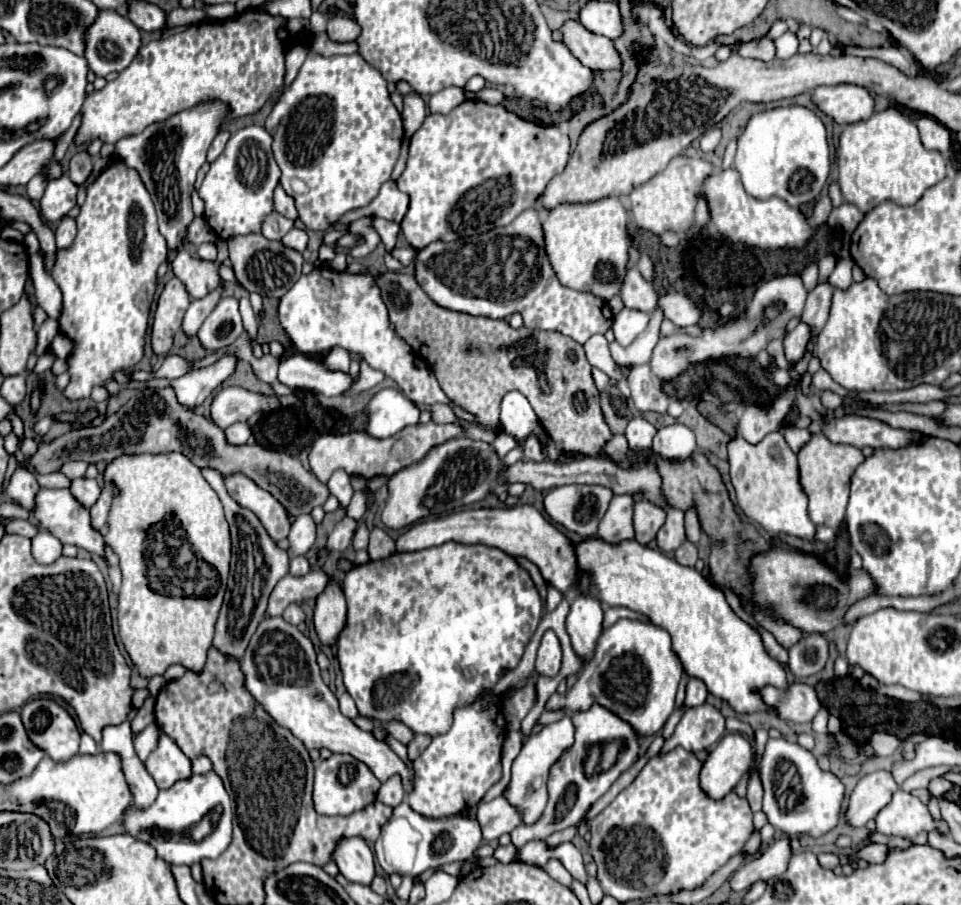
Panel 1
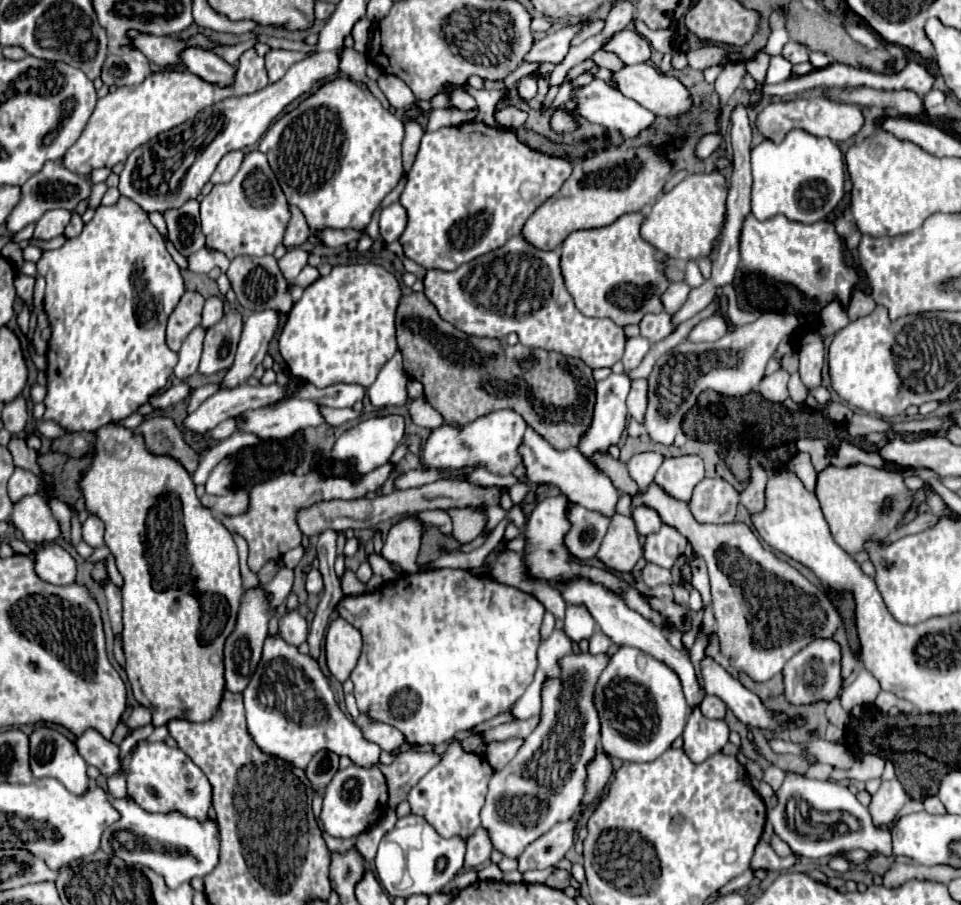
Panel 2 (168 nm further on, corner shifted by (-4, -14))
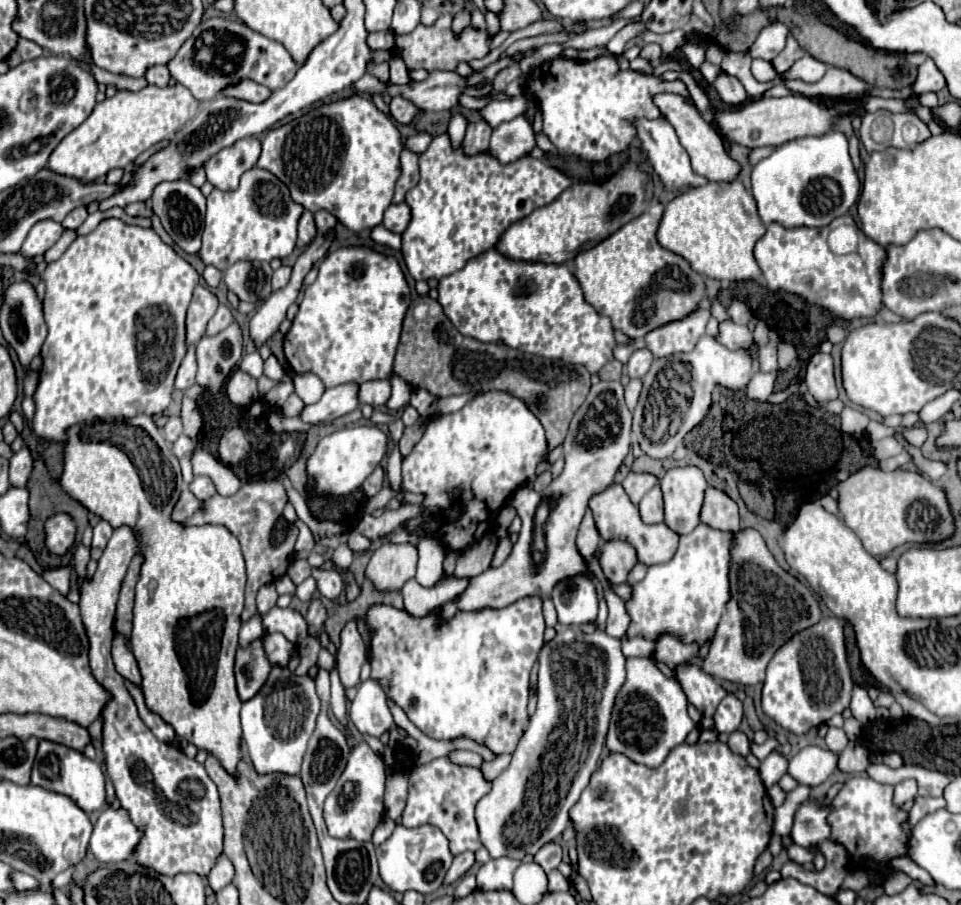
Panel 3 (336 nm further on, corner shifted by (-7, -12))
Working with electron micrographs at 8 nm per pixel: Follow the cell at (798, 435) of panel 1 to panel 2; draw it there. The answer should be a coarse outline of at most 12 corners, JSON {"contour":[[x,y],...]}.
{"contour":[[798,452],[790,460],[792,472],[804,482],[816,482],[810,456]]}

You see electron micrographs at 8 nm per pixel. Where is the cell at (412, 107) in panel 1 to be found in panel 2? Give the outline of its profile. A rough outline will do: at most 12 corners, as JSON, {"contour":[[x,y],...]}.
{"contour":[[406,120],[402,142],[404,174],[410,172],[424,130],[416,120]]}

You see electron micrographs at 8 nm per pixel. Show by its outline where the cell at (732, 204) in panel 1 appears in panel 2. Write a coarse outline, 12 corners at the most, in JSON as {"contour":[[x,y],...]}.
{"contour":[[748,216],[748,270],[846,308],[860,274],[832,222]]}

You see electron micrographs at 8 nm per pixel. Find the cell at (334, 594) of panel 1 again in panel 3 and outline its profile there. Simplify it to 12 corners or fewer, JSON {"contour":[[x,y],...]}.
{"contour":[[357,622],[341,630],[337,670],[345,688],[359,684],[365,642]]}

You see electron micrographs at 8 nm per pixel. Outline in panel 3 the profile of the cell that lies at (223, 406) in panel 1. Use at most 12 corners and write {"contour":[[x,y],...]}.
{"contour":[[357,384],[327,388],[299,418],[329,424],[359,406]]}

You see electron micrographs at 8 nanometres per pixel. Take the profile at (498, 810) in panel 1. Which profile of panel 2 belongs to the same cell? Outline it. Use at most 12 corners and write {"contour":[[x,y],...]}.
{"contour":[[478,828],[466,842],[464,870],[480,868],[492,852],[488,832]]}

